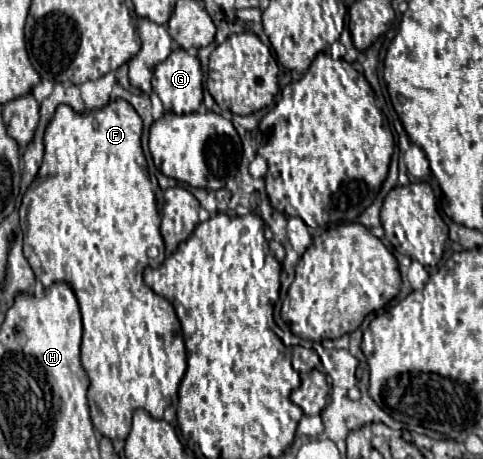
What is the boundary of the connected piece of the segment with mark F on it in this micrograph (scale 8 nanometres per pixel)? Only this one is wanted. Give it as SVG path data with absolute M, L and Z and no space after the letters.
M115 100L109 102L105 108L101 110L93 110L85 116L75 114L69 106L59 106L53 120L49 122L47 130L45 130L45 158L43 164L39 168L37 178L33 180L33 184L29 186L29 190L23 196L23 204L21 204L21 228L25 234L25 246L23 252L35 272L35 278L47 288L53 286L57 282L67 282L79 302L81 314L83 314L83 344L81 344L81 362L83 368L87 370L89 378L91 378L91 386L87 392L89 398L89 408L91 408L91 420L95 430L101 432L101 436L113 440L125 440L131 432L131 418L133 412L137 408L145 408L155 420L163 418L163 412L167 406L175 404L177 400L177 392L179 392L179 384L185 376L185 368L187 368L187 352L185 352L185 344L183 344L183 332L181 332L181 324L177 320L177 314L173 310L173 306L162 296L151 290L145 282L143 282L143 270L149 266L149 256L147 250L149 246L159 246L163 248L163 238L161 238L161 204L157 200L157 190L159 186L155 186L155 182L151 180L151 174L147 170L147 160L143 156L143 148L141 148L141 118L137 116L137 112L133 110L131 104L127 104L125 100Z

